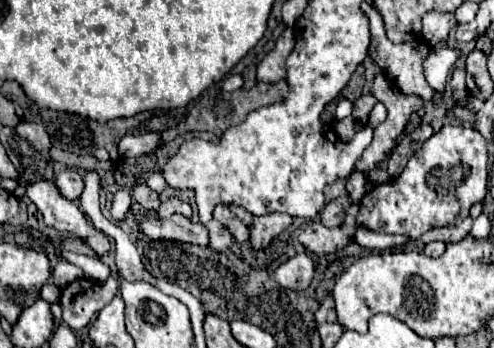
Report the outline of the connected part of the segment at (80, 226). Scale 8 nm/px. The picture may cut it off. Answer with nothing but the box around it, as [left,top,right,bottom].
[26,181,110,257]

